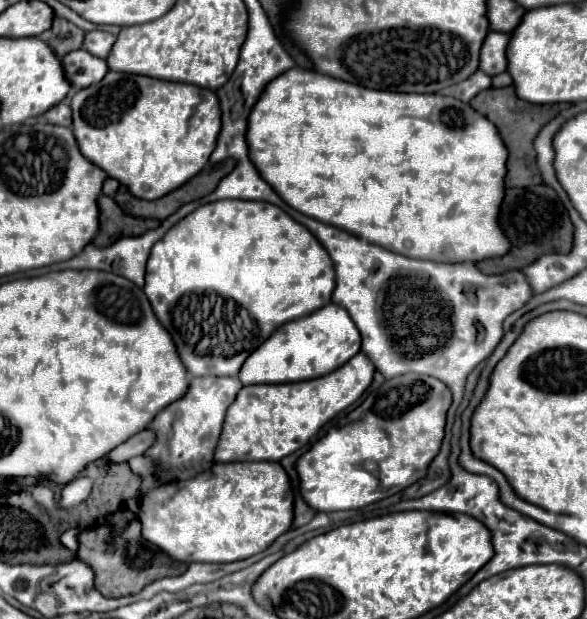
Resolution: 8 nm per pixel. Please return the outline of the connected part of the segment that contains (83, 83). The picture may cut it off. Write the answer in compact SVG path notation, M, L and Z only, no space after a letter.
M87 50L69 52L61 62L65 78L73 88L87 88L89 84L99 82L107 72L105 60L91 56Z

